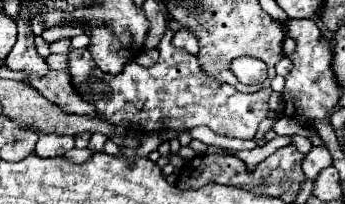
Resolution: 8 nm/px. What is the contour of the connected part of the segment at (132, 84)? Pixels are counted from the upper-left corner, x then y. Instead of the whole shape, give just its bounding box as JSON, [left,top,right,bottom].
[73,29,273,139]

